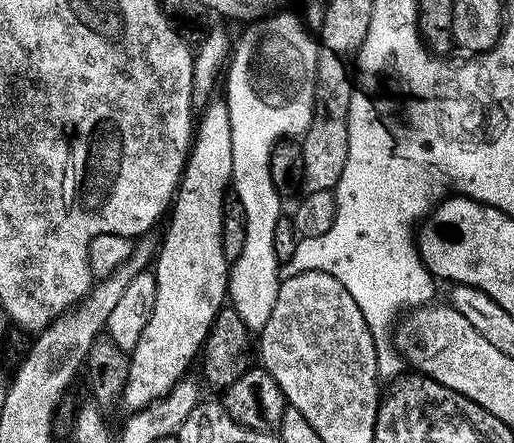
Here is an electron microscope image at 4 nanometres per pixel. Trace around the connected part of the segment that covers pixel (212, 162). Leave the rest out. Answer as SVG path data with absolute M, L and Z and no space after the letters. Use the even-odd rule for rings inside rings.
M222 100L211 101L203 113L205 114L199 119L186 166L182 170L182 178L178 182L178 192L174 195L170 227L166 230L162 246L160 242L160 249L152 266L158 285L156 308L152 308L152 316L144 332L140 334L136 348L128 354L130 371L121 405L127 406L127 411L130 412L142 410L162 399L179 381L187 377L186 369L193 364L197 354L199 357L210 337L215 318L228 302L231 263L224 256L224 216L228 191L232 186L232 120L228 116L226 103Z

